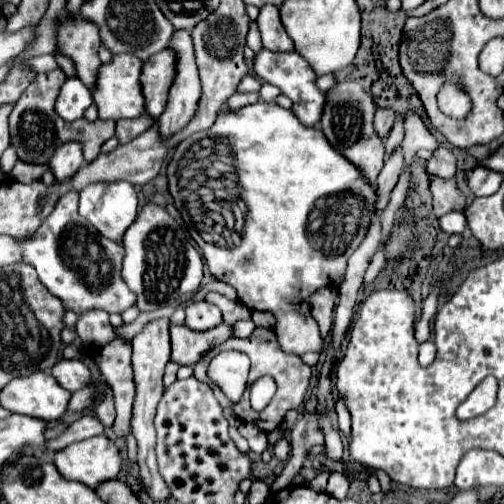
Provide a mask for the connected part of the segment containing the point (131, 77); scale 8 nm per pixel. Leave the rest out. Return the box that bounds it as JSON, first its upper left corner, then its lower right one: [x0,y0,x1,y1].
[93,54,145,120]

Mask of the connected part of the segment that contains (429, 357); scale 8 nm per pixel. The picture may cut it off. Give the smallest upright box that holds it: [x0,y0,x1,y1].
[419,340,435,366]

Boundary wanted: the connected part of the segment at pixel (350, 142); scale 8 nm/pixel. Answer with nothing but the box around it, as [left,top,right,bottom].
[319,82,395,184]

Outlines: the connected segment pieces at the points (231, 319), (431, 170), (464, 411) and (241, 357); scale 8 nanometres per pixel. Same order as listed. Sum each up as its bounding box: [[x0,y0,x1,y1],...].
[[205,292,249,324],[427,146,457,180],[457,376,497,420],[207,350,249,402]]

